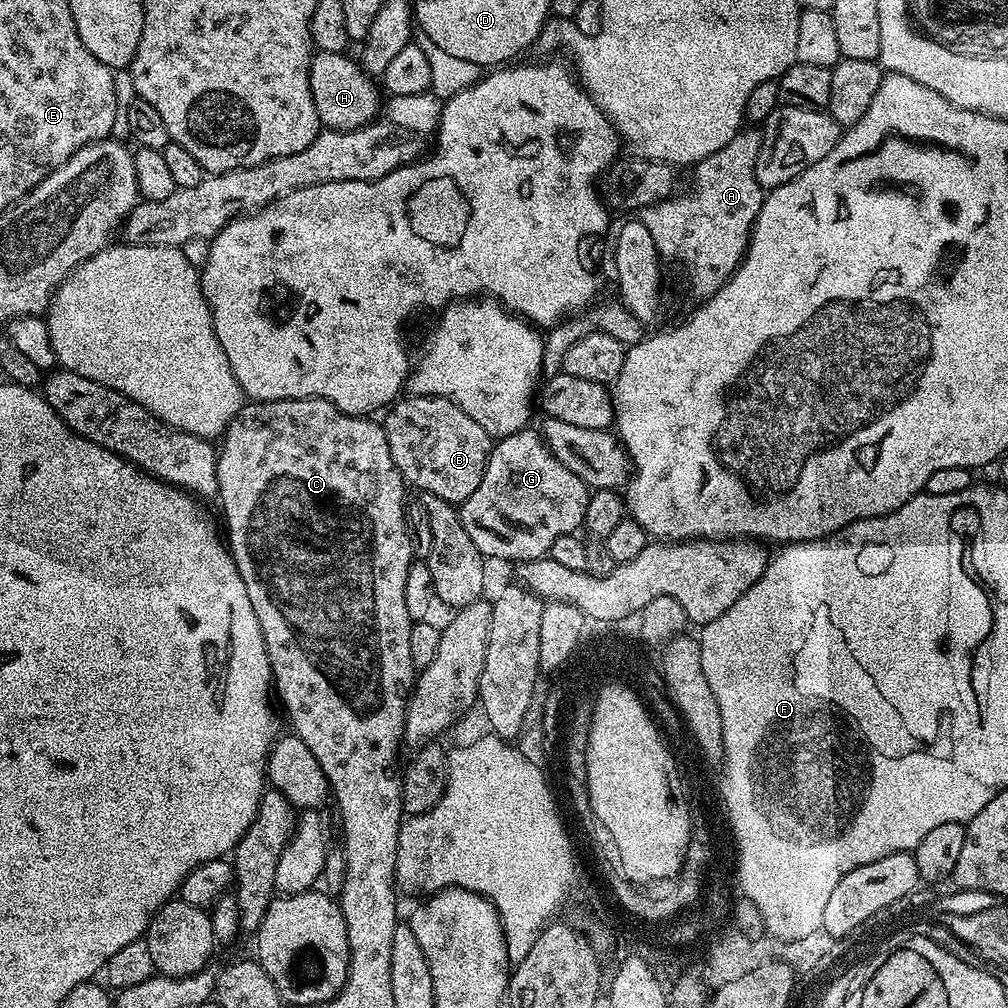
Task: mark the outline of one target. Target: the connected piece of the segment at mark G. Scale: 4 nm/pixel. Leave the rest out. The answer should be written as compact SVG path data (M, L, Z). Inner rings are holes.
M535 427L499 437L488 455L478 490L459 505L460 521L481 556L496 560L542 560L556 538L573 534L583 525L590 490L544 445Z

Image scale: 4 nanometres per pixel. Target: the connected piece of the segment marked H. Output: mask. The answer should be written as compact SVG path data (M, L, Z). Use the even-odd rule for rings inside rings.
M317 51L308 69L314 110L318 110L320 123L325 129L333 132L353 132L356 128L373 123L381 115L382 92L377 81L347 54ZM378 114L379 116L376 116Z

